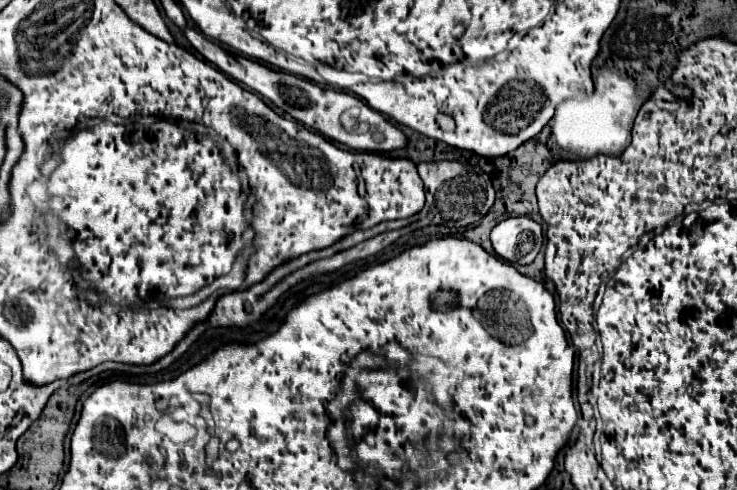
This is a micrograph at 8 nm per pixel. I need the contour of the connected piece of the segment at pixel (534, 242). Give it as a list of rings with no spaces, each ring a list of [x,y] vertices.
[[[510,216],[490,234],[496,254],[512,264],[530,264],[542,246],[542,226],[528,216]]]

